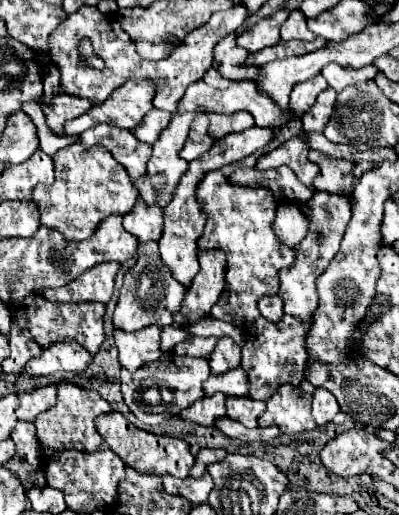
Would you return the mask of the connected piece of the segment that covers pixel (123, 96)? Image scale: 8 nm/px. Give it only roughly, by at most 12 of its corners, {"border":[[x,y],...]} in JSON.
{"border":[[126,82],[106,102],[64,124],[82,134],[96,124],[134,130],[152,110],[156,86]]}

